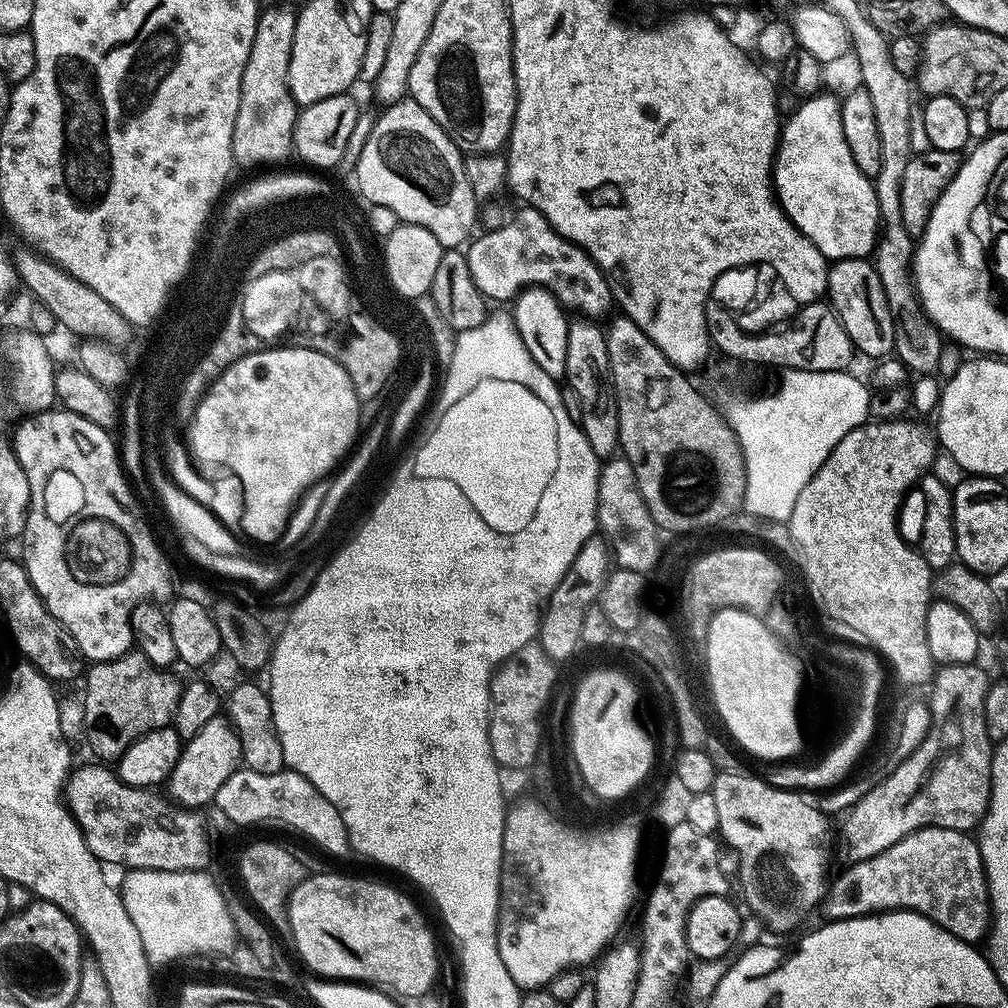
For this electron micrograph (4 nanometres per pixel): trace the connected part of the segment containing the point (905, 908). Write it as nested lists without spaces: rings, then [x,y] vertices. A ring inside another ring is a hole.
[[[920,828],[906,838],[894,842],[882,854],[874,858],[856,860],[829,883],[822,905],[829,921],[853,920],[856,916],[871,916],[881,912],[917,912],[930,922],[942,926],[954,938],[975,945],[985,937],[990,927],[990,909],[988,906],[988,879],[984,877],[984,863],[979,843],[969,833],[949,828]]]

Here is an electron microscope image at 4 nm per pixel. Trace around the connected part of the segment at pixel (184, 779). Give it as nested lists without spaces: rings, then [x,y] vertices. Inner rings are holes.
[[[218,715],[210,718],[210,722],[206,722],[206,726],[198,730],[195,738],[181,747],[180,757],[166,781],[166,788],[172,791],[171,799],[177,805],[200,810],[203,809],[203,804],[211,805],[215,801],[222,782],[226,782],[230,774],[237,772],[241,764],[238,734],[232,729],[228,719]]]

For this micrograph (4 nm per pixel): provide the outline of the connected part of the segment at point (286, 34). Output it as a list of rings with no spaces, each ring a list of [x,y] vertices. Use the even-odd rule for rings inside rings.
[[[268,8],[259,13],[256,18],[256,33],[254,34],[254,42],[250,46],[250,58],[246,58],[246,66],[242,70],[242,90],[240,91],[240,105],[238,106],[238,118],[234,122],[234,138],[232,139],[232,158],[237,165],[240,164],[244,168],[260,168],[256,170],[264,170],[267,164],[280,164],[289,155],[293,155],[292,147],[292,131],[296,125],[296,117],[298,115],[298,105],[295,98],[290,94],[290,86],[288,85],[288,71],[290,70],[290,54],[294,46],[294,30],[296,29],[297,13],[291,12],[288,8]]]

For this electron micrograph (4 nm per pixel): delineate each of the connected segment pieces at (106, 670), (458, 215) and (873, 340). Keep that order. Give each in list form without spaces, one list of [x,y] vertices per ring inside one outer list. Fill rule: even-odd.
[[[129,650],[123,656],[113,660],[101,660],[93,663],[87,669],[84,684],[84,732],[88,735],[88,744],[97,761],[116,762],[120,755],[130,747],[135,740],[142,738],[155,728],[167,728],[178,706],[181,681],[172,677],[171,671],[155,668],[138,650]]]
[[[405,98],[387,105],[381,112],[376,116],[376,124],[362,147],[361,157],[354,161],[356,184],[361,194],[368,199],[369,205],[377,204],[394,210],[397,221],[430,230],[445,250],[467,245],[473,235],[472,227],[476,224],[478,201],[474,190],[470,190],[470,182],[466,182],[465,157],[460,149],[414,99]]]
[[[867,259],[838,260],[829,267],[827,299],[842,322],[850,338],[853,349],[864,356],[888,358],[893,355],[895,346],[895,322],[883,293],[882,282],[873,265]]]

